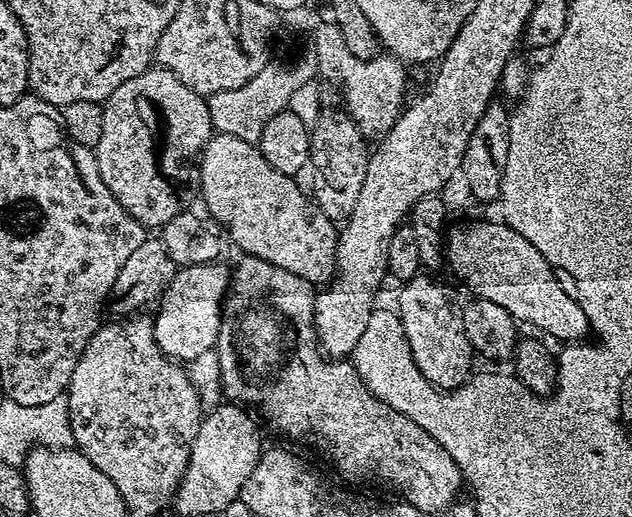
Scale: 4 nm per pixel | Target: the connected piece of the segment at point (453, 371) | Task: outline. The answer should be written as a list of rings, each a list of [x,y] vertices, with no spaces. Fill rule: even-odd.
[[[432,275],[412,277],[400,289],[400,322],[410,343],[410,355],[414,363],[426,375],[431,385],[445,391],[459,389],[473,376],[474,350],[466,335],[464,309],[448,298],[448,289]]]

